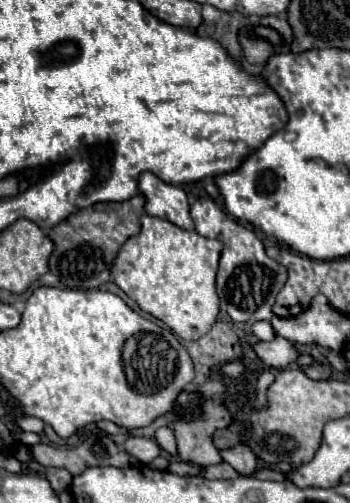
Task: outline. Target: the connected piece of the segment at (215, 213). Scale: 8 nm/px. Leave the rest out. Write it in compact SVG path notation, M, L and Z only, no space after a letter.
M201 199L191 207L191 217L195 221L195 231L199 235L217 235L217 239L225 245L219 271L217 271L217 295L221 299L221 311L227 313L233 321L269 321L273 317L275 297L287 281L287 269L277 261L269 259L263 243L255 237L251 229L245 229L237 221L229 219L211 199Z

